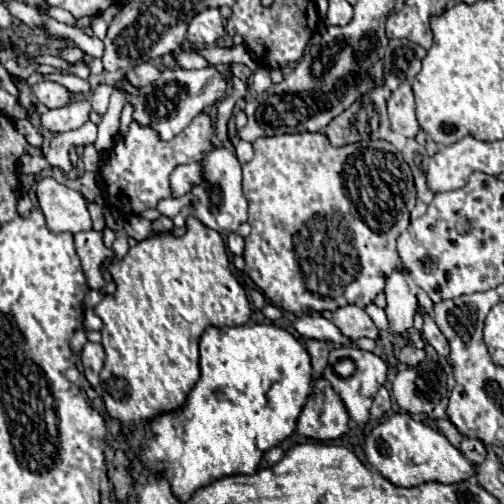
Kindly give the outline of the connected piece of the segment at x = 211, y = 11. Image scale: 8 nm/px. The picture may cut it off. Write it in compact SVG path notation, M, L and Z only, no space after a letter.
M208 8L192 18L188 24L186 40L192 44L214 44L218 38L226 34L224 18L218 8Z

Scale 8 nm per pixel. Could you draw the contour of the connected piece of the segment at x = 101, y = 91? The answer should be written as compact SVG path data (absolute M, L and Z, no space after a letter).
M99 84L93 91L91 105L93 111L101 117L107 112L110 96L114 88L107 84Z

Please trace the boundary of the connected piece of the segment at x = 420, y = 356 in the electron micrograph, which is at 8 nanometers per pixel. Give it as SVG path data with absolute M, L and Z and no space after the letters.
M404 346L398 354L398 360L406 366L416 366L418 362L424 360L424 352L422 350L416 350L414 346Z

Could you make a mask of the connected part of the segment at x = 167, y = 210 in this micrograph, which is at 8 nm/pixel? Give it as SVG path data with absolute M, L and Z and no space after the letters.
M191 192L180 198L168 198L162 199L158 202L157 210L170 218L179 214L184 206L188 206L192 203L194 197Z

